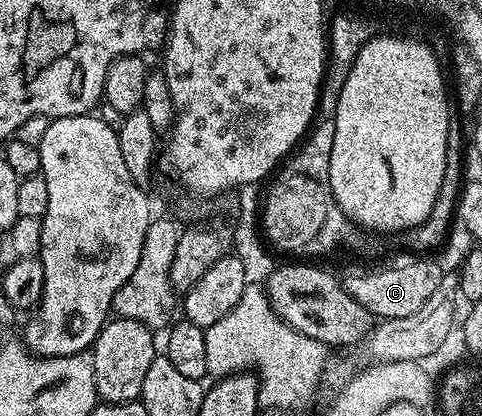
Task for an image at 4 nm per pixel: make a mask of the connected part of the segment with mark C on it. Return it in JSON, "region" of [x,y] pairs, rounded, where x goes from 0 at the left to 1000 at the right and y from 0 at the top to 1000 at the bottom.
{"region":[[[840,606],[842,611],[826,611],[820,615],[817,623],[811,625],[809,632],[803,635],[803,639],[776,639],[766,649],[766,637],[759,635],[743,635],[751,639],[726,639],[718,649],[718,661],[707,661],[705,675],[710,683],[710,690],[718,695],[720,702],[730,712],[730,721],[739,721],[739,731],[755,731],[755,740],[763,740],[763,750],[784,769],[797,767],[797,764],[828,764],[830,760],[855,760],[855,750],[871,750],[871,740],[876,733],[880,733],[880,721],[888,721],[888,712],[896,712],[896,702],[905,702],[905,692],[913,685],[917,678],[917,671],[921,666],[921,649],[915,649],[913,642],[907,639],[905,632],[898,630],[898,618],[892,615],[878,615],[865,606]]]}

